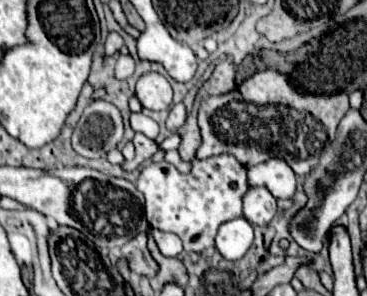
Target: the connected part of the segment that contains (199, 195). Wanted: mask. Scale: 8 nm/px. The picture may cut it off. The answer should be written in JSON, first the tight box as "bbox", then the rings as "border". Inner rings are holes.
{"bbox":[137,154,249,252],"border":[[[227,154],[207,160],[195,158],[189,174],[181,174],[169,162],[153,162],[141,170],[137,190],[145,196],[145,214],[151,228],[177,234],[187,252],[201,252],[215,246],[215,234],[223,222],[241,216],[243,196],[249,190],[247,168]]]}

